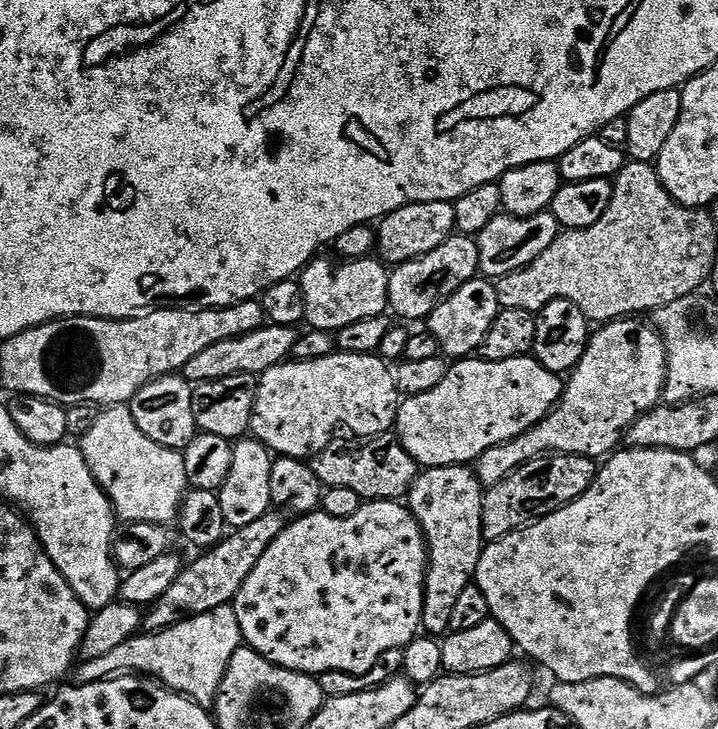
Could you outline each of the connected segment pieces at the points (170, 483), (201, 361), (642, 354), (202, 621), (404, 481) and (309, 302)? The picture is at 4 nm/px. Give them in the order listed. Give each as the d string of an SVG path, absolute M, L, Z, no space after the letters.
M105 407L78 447L121 521L165 526L177 523L184 493L189 491L183 451L150 442L150 438L138 430L131 407Z
M265 322L258 330L242 334L238 338L226 338L226 342L214 342L207 350L202 350L186 362L182 375L189 384L195 386L206 382L218 382L231 376L254 376L285 363L291 357L294 346L300 341L301 333L290 326L278 326Z
M643 319L613 320L605 323L601 332L591 333L579 364L567 377L560 401L548 416L542 418L542 422L538 422L530 430L518 434L518 438L502 442L498 446L490 446L490 450L486 450L474 462L476 477L485 489L498 486L502 478L514 474L514 470L518 470L523 464L529 464L531 460L538 460L549 454L607 458L621 447L629 426L642 414L661 403L664 383L668 380L668 352L664 348L664 341L660 339L660 333L651 323L643 324L640 320Z
M230 606L218 608L155 634L137 634L122 642L118 650L110 650L106 658L98 658L94 666L88 662L81 663L75 669L74 680L76 684L93 684L95 680L106 680L117 674L143 674L196 704L212 706L222 686L226 666L230 666L230 658L234 658L241 646L238 614Z
M385 434L361 439L356 444L347 444L341 438L332 441L310 463L314 474L318 474L325 489L346 487L354 490L361 501L369 500L400 500L407 497L412 483L418 475L418 465L414 458L400 445L395 435Z
M313 258L304 265L298 279L302 298L306 298L306 324L318 332L341 332L362 318L383 316L388 307L389 269L379 259L345 260L331 264L328 260Z

